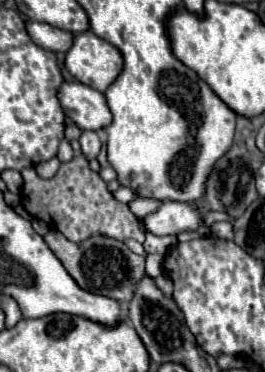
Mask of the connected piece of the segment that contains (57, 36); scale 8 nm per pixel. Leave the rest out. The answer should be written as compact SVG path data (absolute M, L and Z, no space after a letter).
M28 22L26 24L30 38L42 46L44 50L50 52L68 52L72 42L74 42L74 34L66 32L62 28L50 26L50 24L42 24L42 22Z

